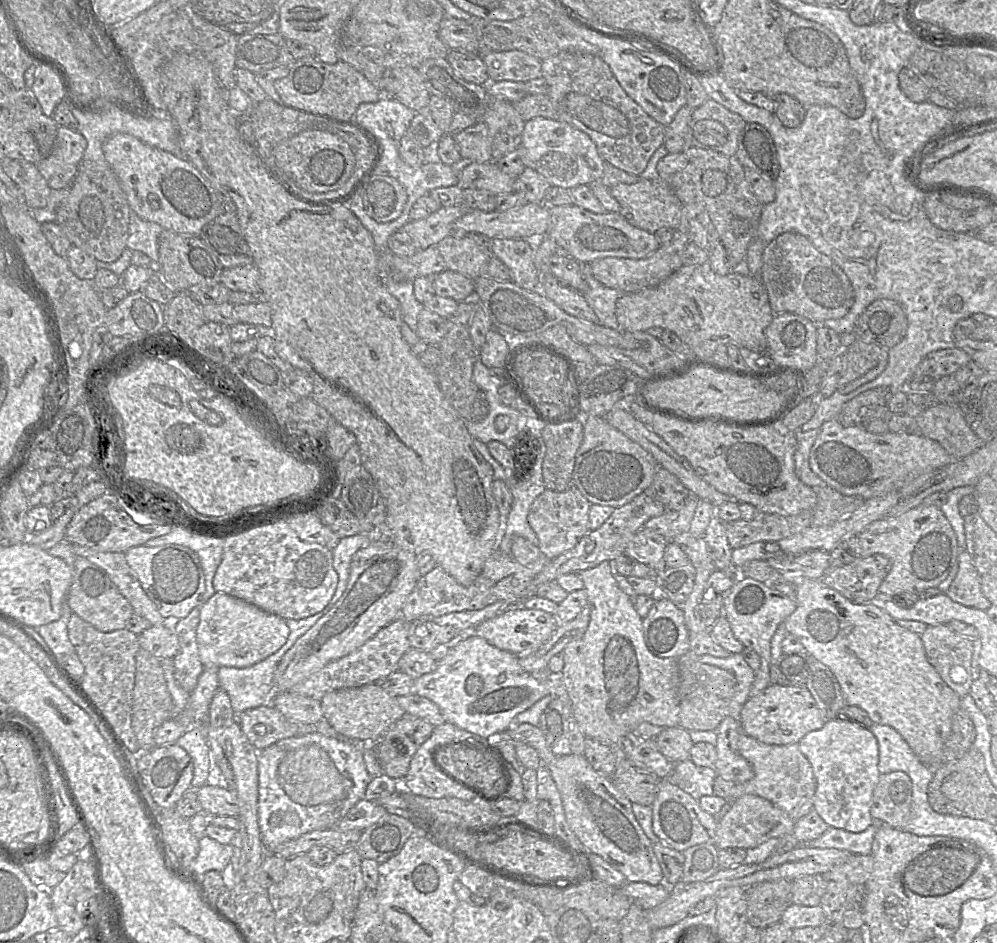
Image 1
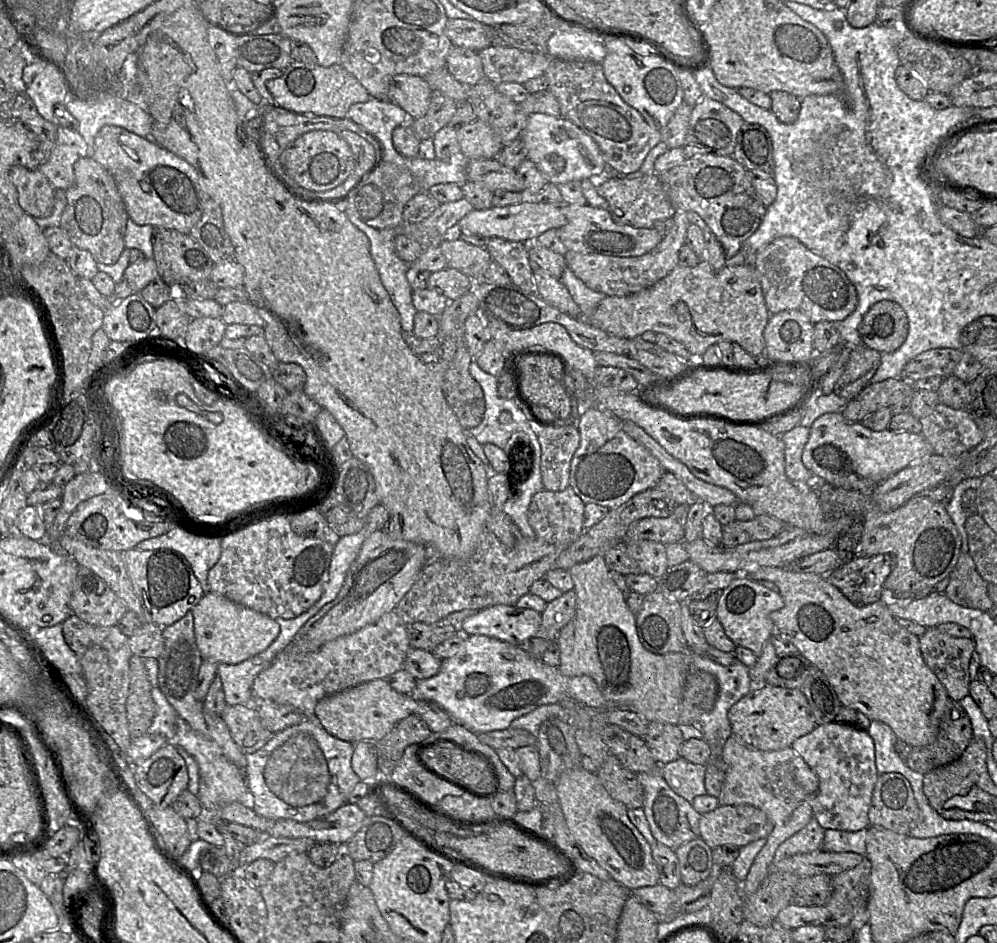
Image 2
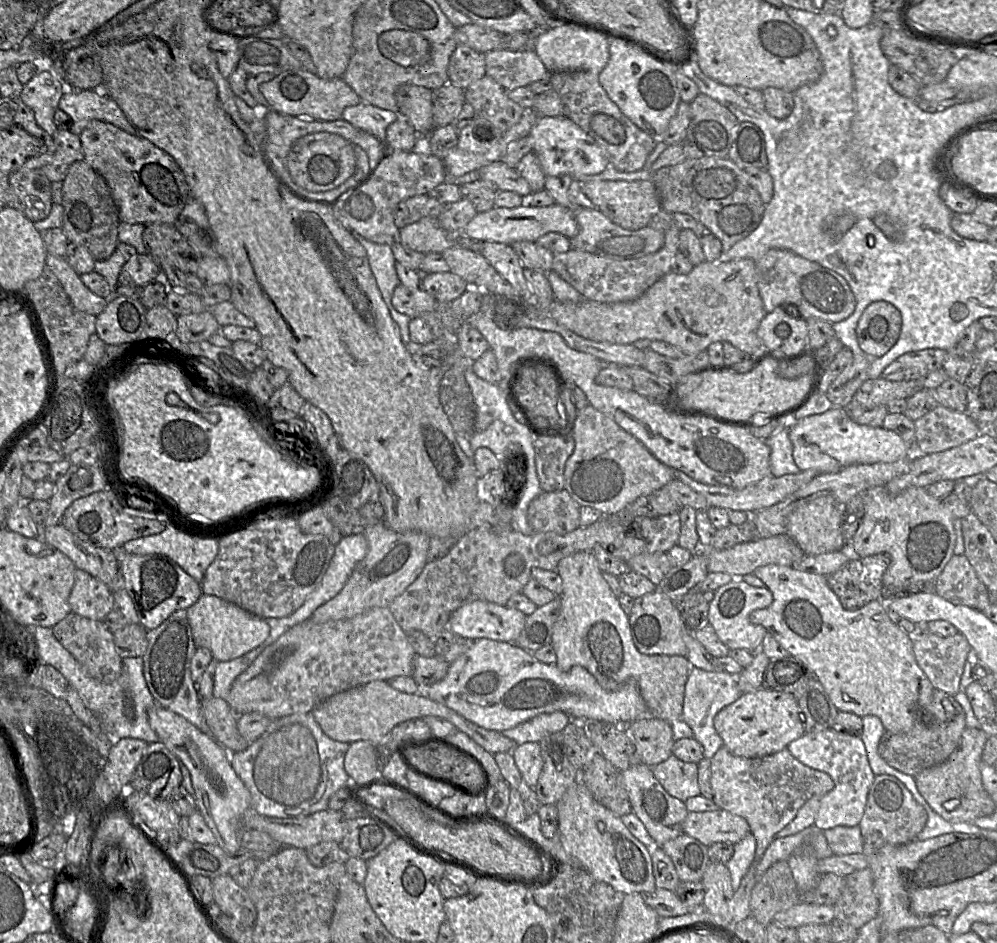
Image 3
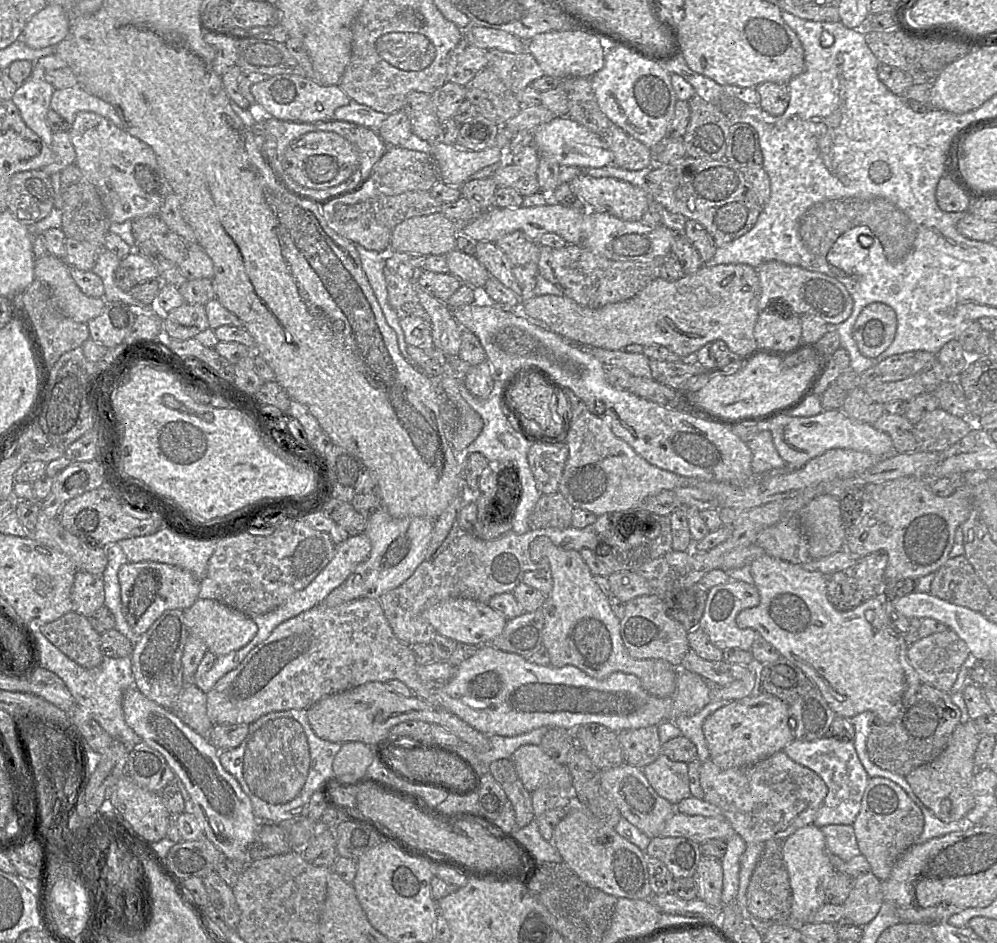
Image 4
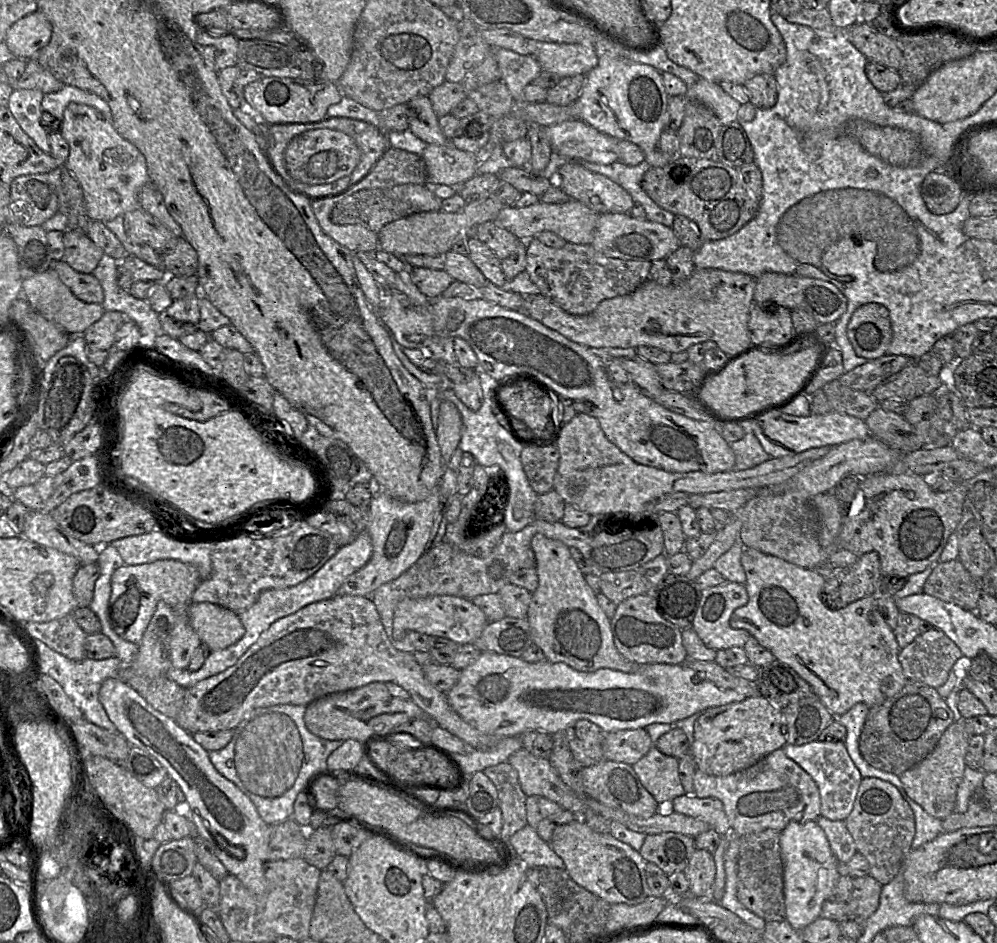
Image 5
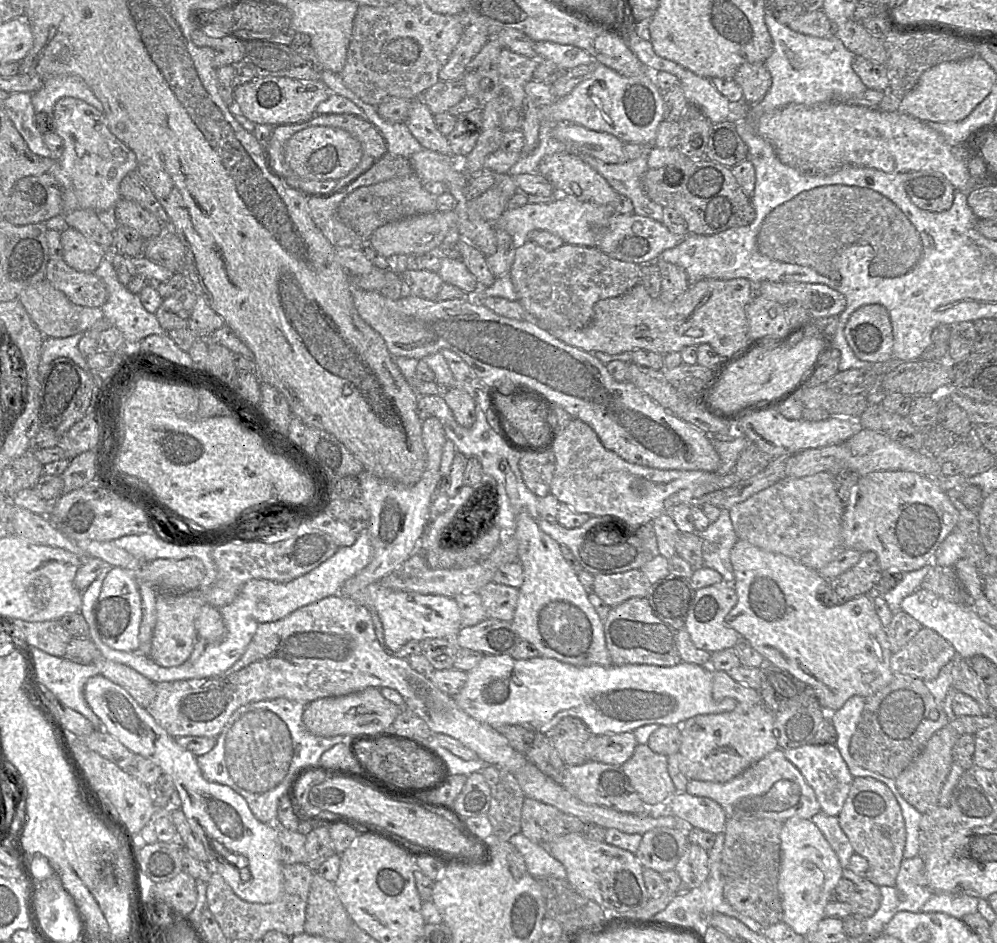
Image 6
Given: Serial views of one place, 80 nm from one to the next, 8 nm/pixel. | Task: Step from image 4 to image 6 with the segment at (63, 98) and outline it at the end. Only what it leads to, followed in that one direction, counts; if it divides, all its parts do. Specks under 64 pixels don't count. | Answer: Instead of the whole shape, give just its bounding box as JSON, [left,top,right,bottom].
[31,75,103,114]

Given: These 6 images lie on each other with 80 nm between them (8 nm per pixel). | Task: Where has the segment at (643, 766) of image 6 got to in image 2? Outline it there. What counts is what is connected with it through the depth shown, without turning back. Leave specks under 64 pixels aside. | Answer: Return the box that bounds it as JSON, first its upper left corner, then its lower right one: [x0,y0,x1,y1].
[660,757,706,803]

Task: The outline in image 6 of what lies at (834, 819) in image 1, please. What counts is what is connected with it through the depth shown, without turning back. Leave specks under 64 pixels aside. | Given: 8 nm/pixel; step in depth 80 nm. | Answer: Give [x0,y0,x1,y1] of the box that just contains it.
[783,744,854,817]

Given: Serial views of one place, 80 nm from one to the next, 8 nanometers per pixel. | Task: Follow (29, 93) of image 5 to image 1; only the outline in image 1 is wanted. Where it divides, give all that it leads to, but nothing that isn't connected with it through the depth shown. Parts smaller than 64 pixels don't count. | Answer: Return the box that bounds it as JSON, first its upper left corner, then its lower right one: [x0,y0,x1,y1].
[30,64,66,116]

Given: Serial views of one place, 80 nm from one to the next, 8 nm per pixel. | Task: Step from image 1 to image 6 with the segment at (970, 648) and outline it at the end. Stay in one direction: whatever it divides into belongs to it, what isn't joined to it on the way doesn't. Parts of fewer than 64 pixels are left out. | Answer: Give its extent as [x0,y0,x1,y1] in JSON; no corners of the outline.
[890,628,956,681]

